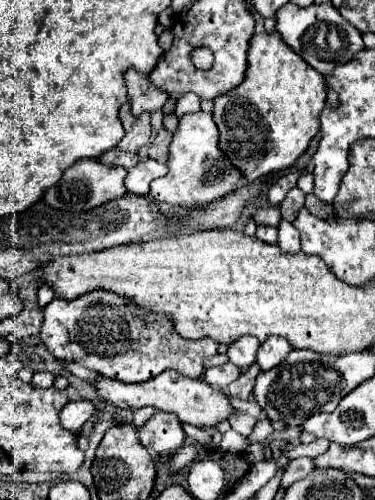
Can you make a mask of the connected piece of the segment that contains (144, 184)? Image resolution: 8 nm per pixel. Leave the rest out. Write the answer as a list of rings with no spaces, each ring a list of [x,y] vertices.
[[[147,158],[145,162],[139,162],[137,166],[127,170],[127,178],[125,178],[125,186],[131,194],[137,196],[147,196],[149,194],[149,184],[161,176],[167,174],[167,166],[159,164],[151,158]]]

